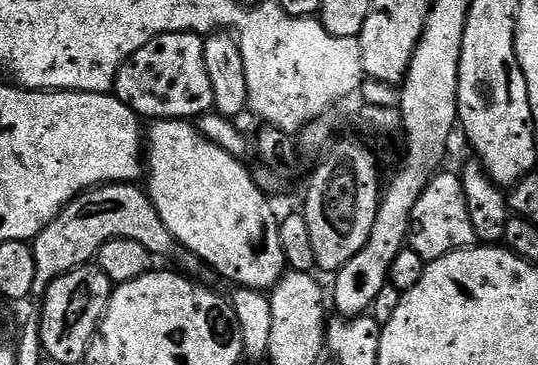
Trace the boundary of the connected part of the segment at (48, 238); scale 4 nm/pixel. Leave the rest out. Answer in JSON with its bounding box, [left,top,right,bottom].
[33,184,177,295]

